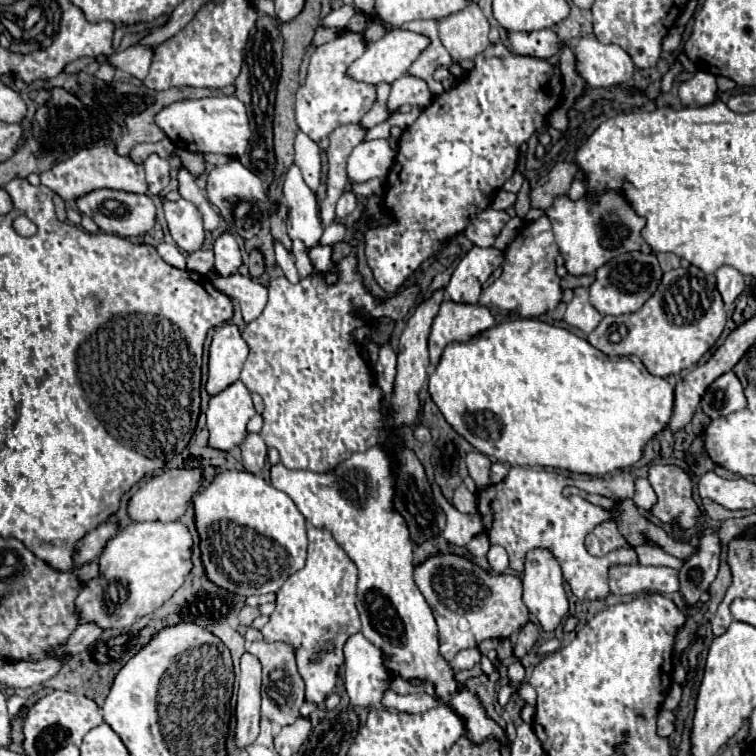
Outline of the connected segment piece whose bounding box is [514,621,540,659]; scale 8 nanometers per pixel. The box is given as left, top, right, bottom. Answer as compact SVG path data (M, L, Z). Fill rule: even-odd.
M528 621L528 623L520 629L518 643L516 643L516 647L514 647L514 655L516 655L518 659L522 659L522 657L534 647L534 643L538 641L538 635L540 635L540 627L538 627L536 623Z

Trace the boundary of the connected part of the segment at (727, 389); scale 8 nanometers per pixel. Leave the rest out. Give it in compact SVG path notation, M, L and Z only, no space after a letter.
M730 371L730 373L724 373L722 377L718 377L706 389L706 393L700 401L700 407L710 419L718 419L718 417L730 415L730 413L746 407L746 397L744 397L744 391L742 391L742 385L740 385L736 373Z

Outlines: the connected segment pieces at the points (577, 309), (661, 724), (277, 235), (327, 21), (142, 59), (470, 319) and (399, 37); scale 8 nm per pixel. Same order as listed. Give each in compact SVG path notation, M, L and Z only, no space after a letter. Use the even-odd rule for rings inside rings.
M584 287L574 289L574 299L566 309L564 321L572 327L578 327L584 333L592 333L598 327L598 323L602 321L602 315L590 305L588 289Z
M660 709L660 713L658 713L658 735L670 737L672 731L674 731L674 713Z
M282 205L278 211L272 211L272 213L270 213L270 221L272 221L272 227L270 227L272 237L274 237L278 243L282 243L282 245L288 249L288 253L292 253L292 251L290 251L290 249L292 249L292 241L290 241L290 237L286 235L286 207Z
M342 5L340 9L334 9L330 15L326 15L326 17L322 19L322 25L344 31L346 25L348 25L348 21L352 19L352 15L354 15L354 9L352 9L350 5Z
M134 45L124 51L118 51L114 55L98 55L96 61L108 63L116 69L122 69L122 71L134 75L136 79L144 79L148 73L148 67L152 63L152 49L142 47L142 45Z
M444 301L430 333L430 361L438 365L440 355L448 343L470 341L494 325L494 317L486 307Z
M392 29L388 31L382 39L378 39L376 43L368 45L364 55L360 59L356 59L350 67L348 67L348 77L362 81L362 83L370 83L370 85L378 85L378 83L394 83L398 77L402 77L408 67L418 59L418 55L430 45L430 39L420 35L420 33L412 33L412 31L404 31L404 29Z

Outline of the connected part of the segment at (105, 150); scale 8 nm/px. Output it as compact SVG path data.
M94 145L92 149L82 149L74 157L54 165L50 171L44 171L40 175L40 179L42 179L42 185L50 187L64 201L74 201L94 189L104 189L104 187L120 189L120 191L128 191L128 193L148 193L142 165L134 163L130 157L120 157L112 145Z

